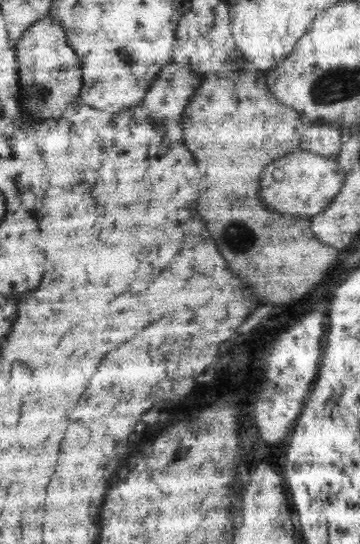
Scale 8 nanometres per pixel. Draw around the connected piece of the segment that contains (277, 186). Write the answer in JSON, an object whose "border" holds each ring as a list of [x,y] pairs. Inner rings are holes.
{"border":[[[302,148],[296,149],[292,154],[268,164],[262,176],[262,190],[260,196],[268,209],[280,214],[296,214],[300,216],[316,216],[326,210],[334,196],[344,186],[344,170],[335,157],[325,157]],[[282,170],[282,178],[280,178]]]}

